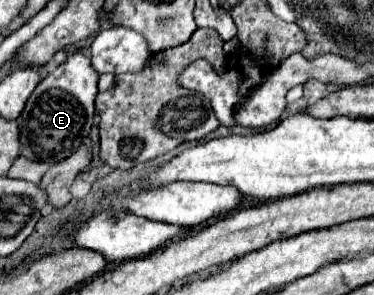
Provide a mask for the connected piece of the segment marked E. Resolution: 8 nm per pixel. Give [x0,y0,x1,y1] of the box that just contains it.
[18,51,98,161]

